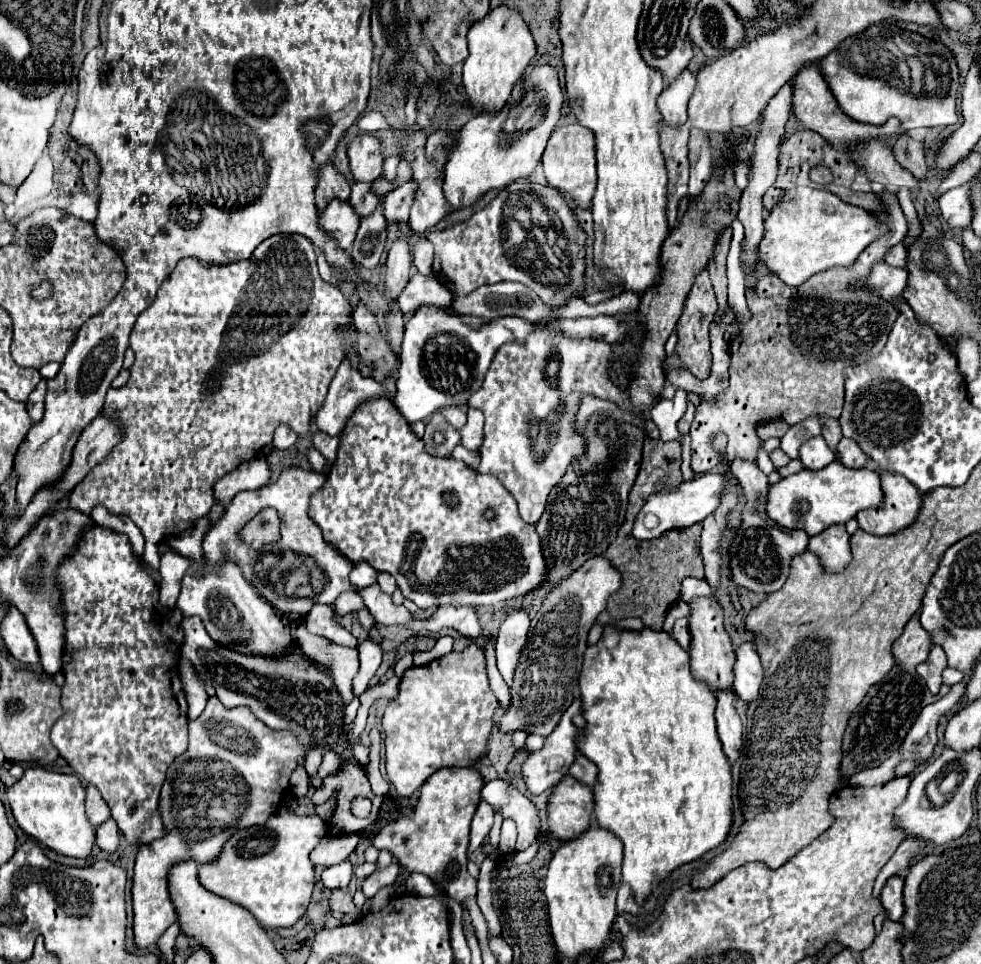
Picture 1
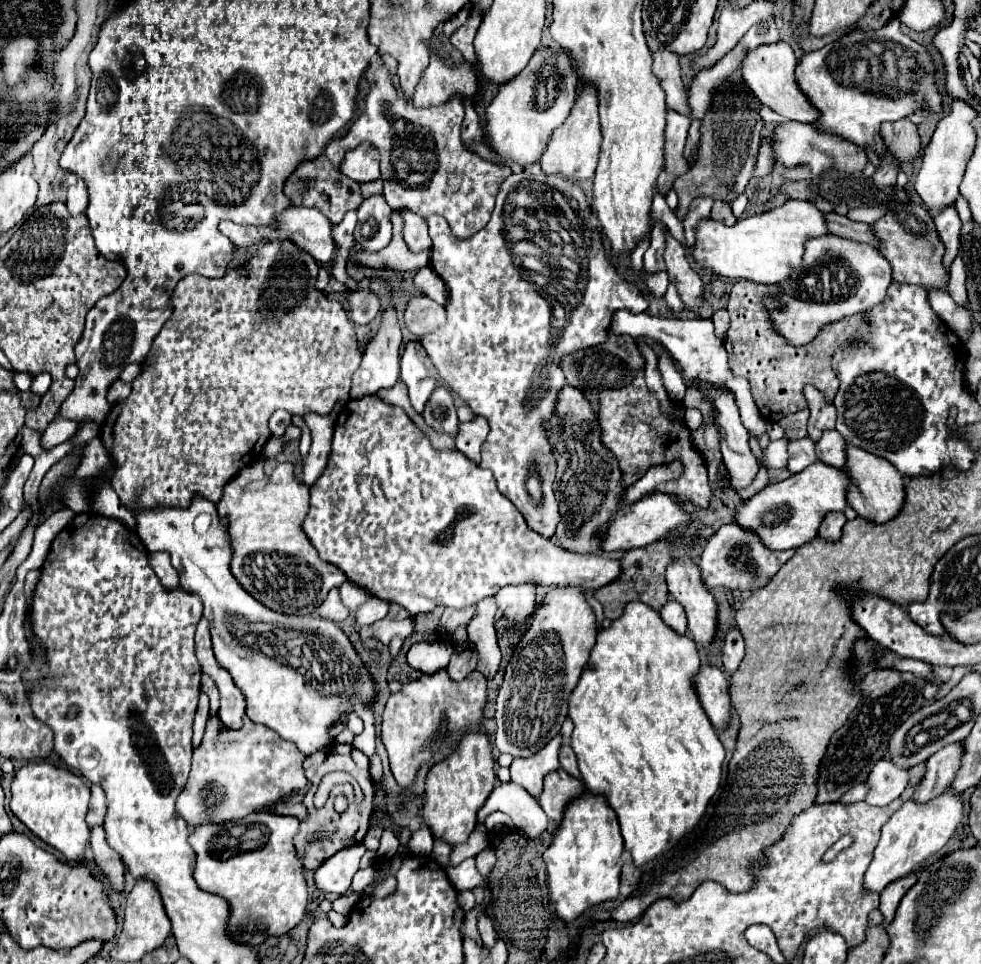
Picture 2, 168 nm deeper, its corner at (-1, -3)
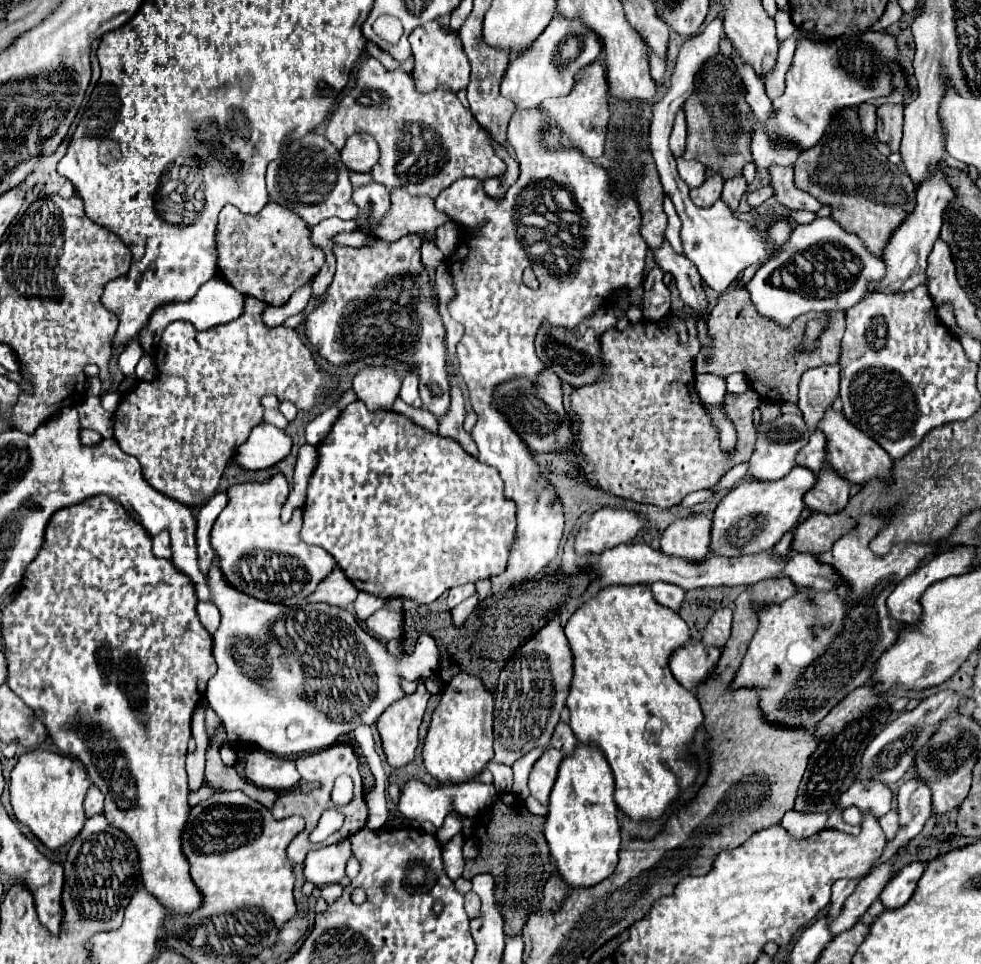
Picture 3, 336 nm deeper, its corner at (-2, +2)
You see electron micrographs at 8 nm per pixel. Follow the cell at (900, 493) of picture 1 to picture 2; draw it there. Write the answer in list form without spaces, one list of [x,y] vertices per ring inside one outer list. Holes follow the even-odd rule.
[[[846,445],[846,459],[848,459],[848,463],[846,463],[844,471],[850,477],[850,485],[846,491],[848,503],[862,517],[868,517],[876,523],[890,521],[904,503],[904,477],[900,475],[900,471],[896,471],[896,467],[892,467],[892,463],[888,463],[886,459],[880,459],[880,457],[868,453],[860,447],[852,447],[852,445]]]

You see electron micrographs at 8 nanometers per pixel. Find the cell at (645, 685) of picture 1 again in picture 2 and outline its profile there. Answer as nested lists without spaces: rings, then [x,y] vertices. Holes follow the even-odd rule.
[[[632,601],[608,629],[598,633],[590,659],[568,701],[568,715],[574,723],[572,749],[578,757],[584,785],[592,793],[602,793],[616,811],[624,845],[636,865],[644,865],[668,851],[682,835],[692,831],[720,785],[724,747],[692,687],[692,677],[698,669],[696,643],[688,635],[676,635],[652,607]]]

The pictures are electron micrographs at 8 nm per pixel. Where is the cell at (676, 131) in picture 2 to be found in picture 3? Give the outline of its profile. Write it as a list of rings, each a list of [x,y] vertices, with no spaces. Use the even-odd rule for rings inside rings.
[[[679,110],[675,114],[673,132],[671,132],[671,138],[669,138],[669,146],[671,146],[671,152],[675,156],[681,156],[685,152],[685,140],[687,140],[687,120],[685,120],[685,112]]]

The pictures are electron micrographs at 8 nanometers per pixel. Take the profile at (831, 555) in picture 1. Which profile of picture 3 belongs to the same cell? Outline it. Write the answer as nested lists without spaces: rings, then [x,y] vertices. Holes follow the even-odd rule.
[[[825,464],[821,474],[817,476],[817,486],[813,486],[809,494],[805,494],[805,504],[813,512],[837,514],[849,502],[849,486],[849,482],[845,482],[839,474],[831,470],[829,464]]]

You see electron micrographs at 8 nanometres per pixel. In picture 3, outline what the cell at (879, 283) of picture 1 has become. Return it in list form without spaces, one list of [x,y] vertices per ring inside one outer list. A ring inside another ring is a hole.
[[[817,218],[793,230],[785,254],[761,266],[747,290],[761,316],[787,328],[807,312],[849,310],[871,292],[871,282],[885,278],[885,272],[885,262],[869,254],[855,234],[845,232],[833,218]]]

